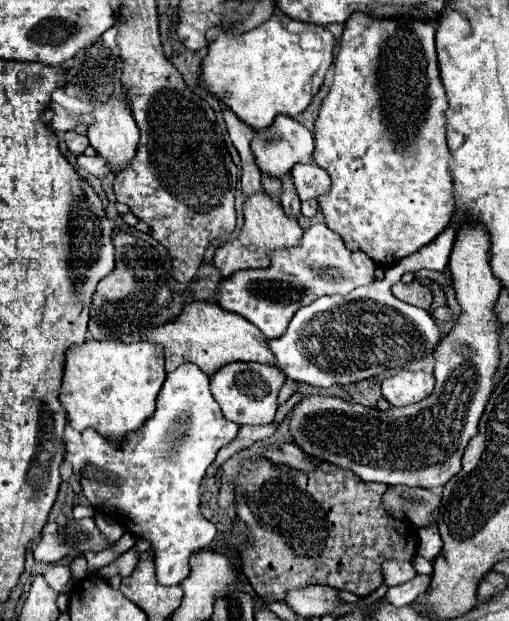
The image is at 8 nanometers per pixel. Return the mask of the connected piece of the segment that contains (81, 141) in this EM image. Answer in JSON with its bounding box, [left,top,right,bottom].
[63,130,89,154]

